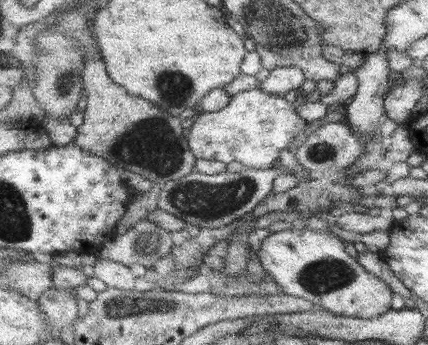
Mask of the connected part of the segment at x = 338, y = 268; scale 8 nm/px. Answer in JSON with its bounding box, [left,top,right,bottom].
[258,223,392,319]

